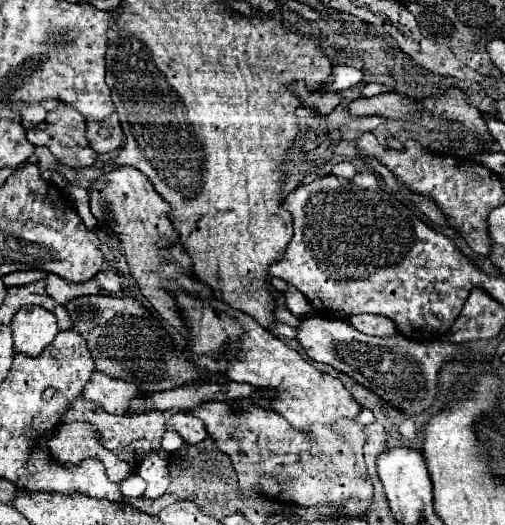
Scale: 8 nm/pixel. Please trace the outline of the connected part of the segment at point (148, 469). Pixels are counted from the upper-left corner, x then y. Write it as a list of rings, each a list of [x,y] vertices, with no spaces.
[[[158,450],[148,452],[140,466],[138,466],[138,476],[146,480],[148,488],[144,492],[144,498],[158,498],[166,492],[170,484],[170,462],[168,454],[160,454]]]

